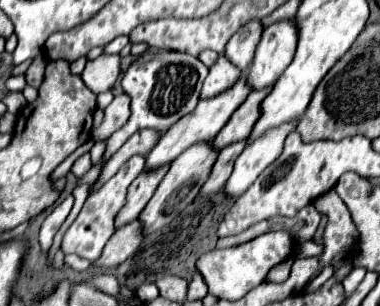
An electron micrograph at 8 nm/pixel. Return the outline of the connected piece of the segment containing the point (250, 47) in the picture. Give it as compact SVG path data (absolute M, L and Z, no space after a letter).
M251 19L249 23L245 23L245 27L241 27L241 31L237 31L229 43L227 43L227 51L225 55L231 59L233 65L237 65L241 71L245 71L249 67L249 63L253 63L253 55L257 49L257 43L261 39L263 27L261 27L261 19Z

